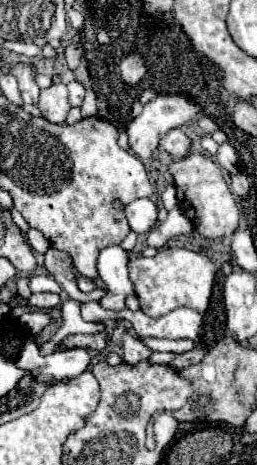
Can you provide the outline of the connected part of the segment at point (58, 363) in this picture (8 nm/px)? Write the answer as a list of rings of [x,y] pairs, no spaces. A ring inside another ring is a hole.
[[[32,338],[24,340],[20,358],[16,364],[20,368],[30,370],[38,380],[68,380],[76,378],[78,374],[86,372],[90,366],[92,356],[86,348],[72,348],[72,350],[56,350],[54,354],[42,356],[38,352],[38,346]]]

